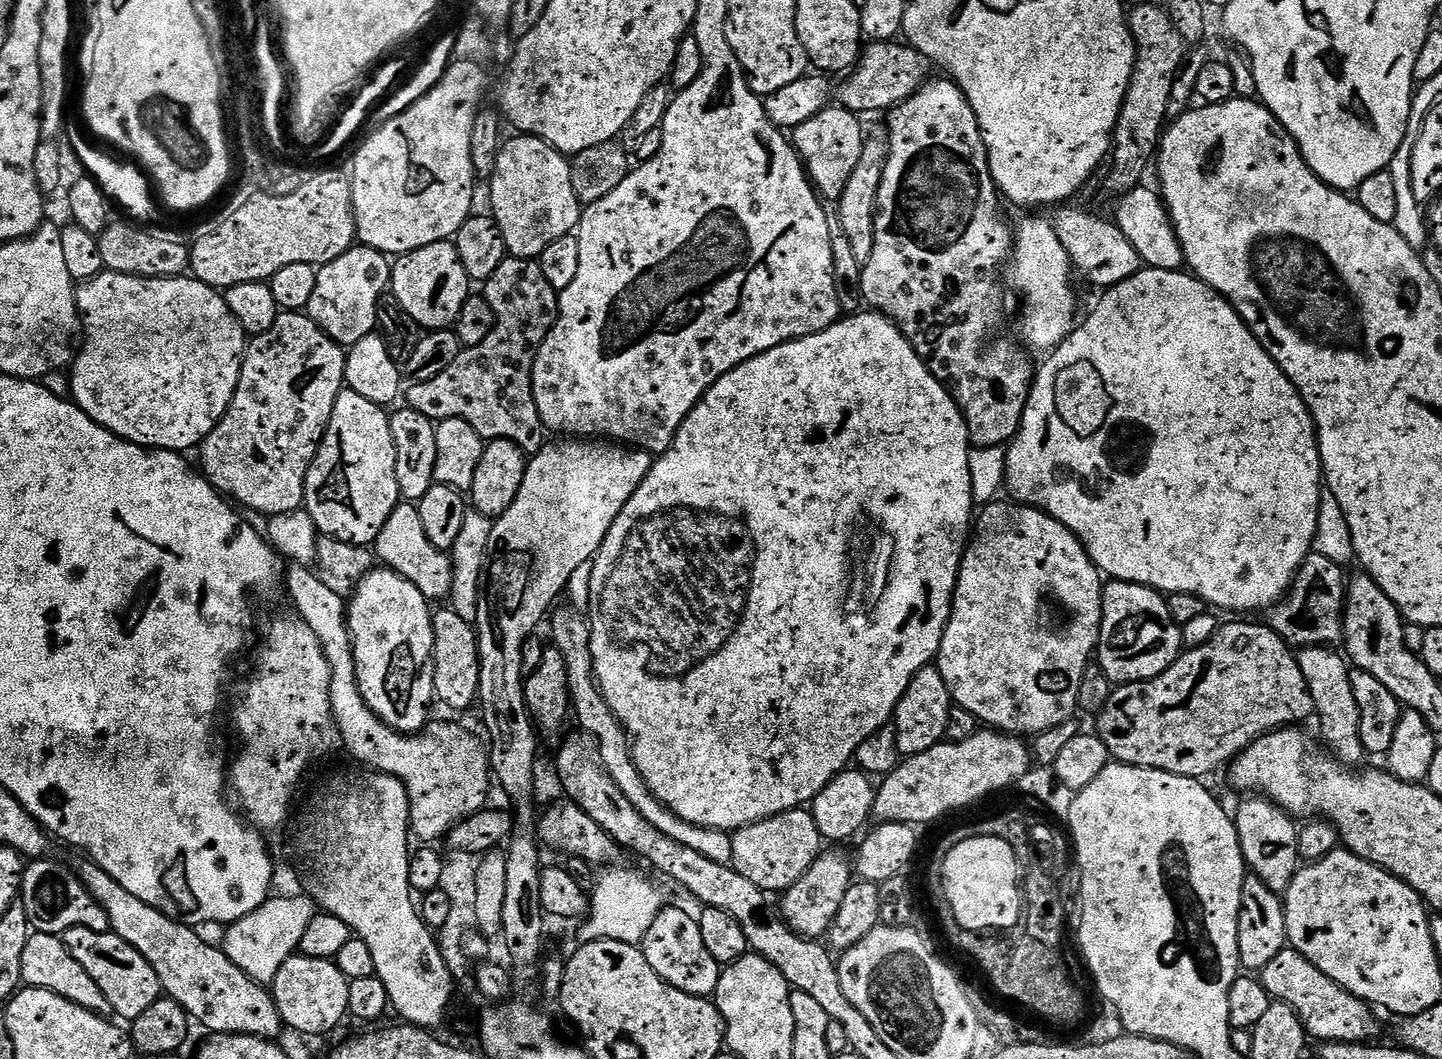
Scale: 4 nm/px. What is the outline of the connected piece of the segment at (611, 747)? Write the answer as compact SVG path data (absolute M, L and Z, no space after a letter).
M575 606L568 608L557 607L551 613L552 640L551 643L566 658L566 674L568 675L568 689L572 695L572 712L574 720L580 723L579 727L595 738L600 747L600 757L604 768L614 778L614 782L634 802L634 806L650 822L650 826L657 828L666 838L674 838L682 846L690 846L690 850L698 850L698 854L706 854L719 864L732 863L732 837L726 832L717 832L715 828L700 828L697 824L686 822L675 816L670 809L664 807L652 791L644 784L636 763L632 760L630 751L630 737L620 725L616 715L606 706L606 702L600 697L600 690L596 687L596 678L592 675L592 655L590 654L590 626L588 617L581 609Z

